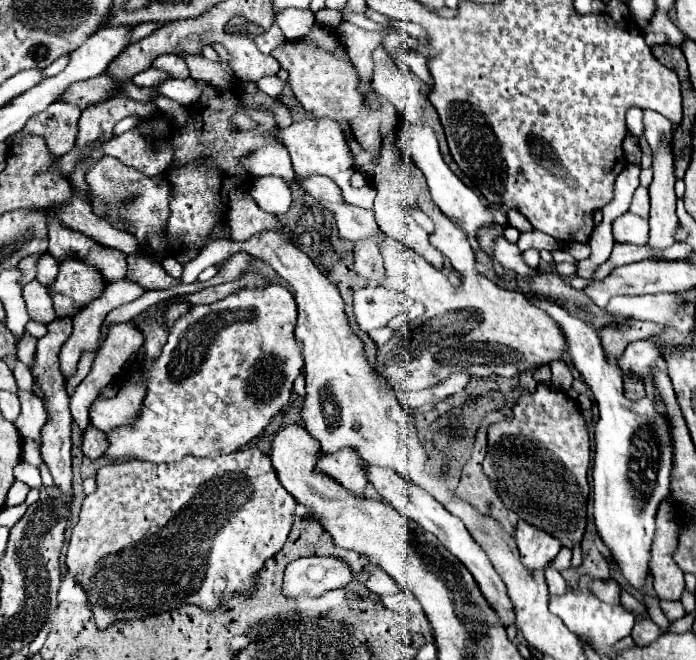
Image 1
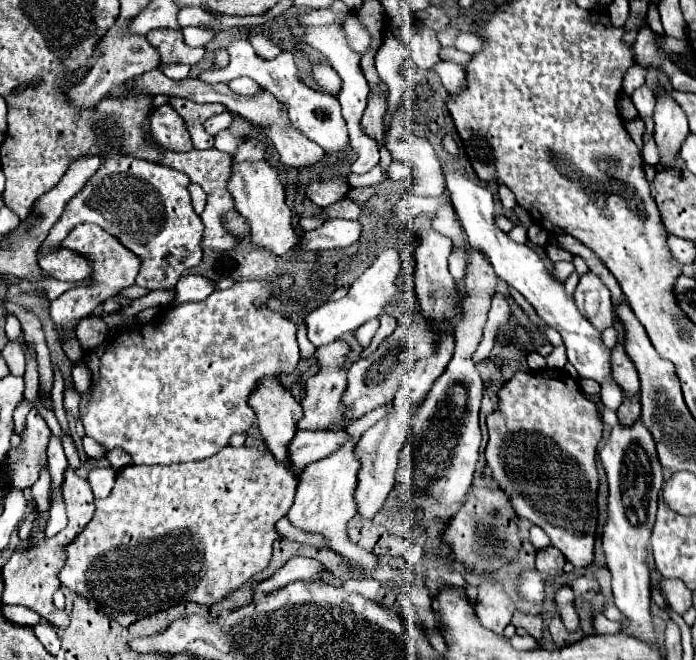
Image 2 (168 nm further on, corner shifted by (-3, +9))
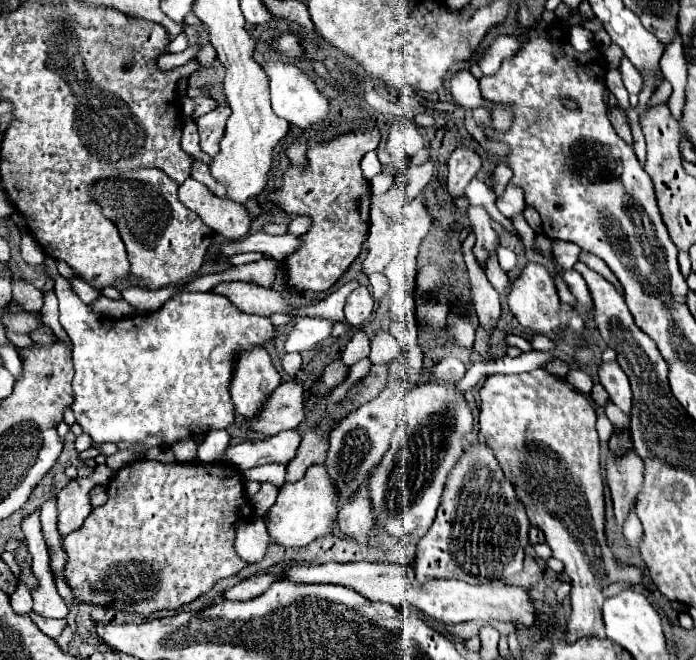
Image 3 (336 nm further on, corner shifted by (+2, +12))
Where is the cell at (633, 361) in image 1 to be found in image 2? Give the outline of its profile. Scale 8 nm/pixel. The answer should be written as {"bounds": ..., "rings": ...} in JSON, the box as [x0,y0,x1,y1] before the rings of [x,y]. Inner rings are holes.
{"bounds":[611,343,639,397],"rings":[[[621,343],[613,349],[613,355],[611,355],[611,375],[627,397],[639,395],[639,377],[637,377],[635,365],[627,357]]]}

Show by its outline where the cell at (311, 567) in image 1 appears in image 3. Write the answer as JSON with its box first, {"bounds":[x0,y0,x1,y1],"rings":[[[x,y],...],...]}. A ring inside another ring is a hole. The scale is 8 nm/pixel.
{"bounds":[224,574,280,600],"rings":[[[256,574],[256,576],[250,576],[242,582],[238,582],[234,588],[230,588],[224,596],[228,600],[250,600],[250,598],[256,598],[260,596],[264,590],[268,590],[280,576],[276,574]]]}

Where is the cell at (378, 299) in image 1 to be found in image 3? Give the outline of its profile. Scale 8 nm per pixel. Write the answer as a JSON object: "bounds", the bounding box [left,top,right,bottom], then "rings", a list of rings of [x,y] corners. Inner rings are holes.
{"bounds":[286,316,334,352],"rings":[[[296,316],[294,330],[286,338],[286,352],[304,352],[326,340],[334,328],[334,320]]]}

